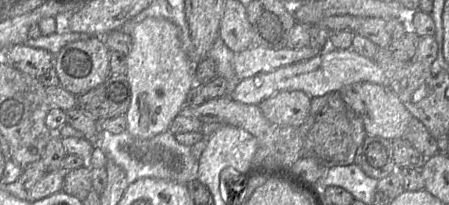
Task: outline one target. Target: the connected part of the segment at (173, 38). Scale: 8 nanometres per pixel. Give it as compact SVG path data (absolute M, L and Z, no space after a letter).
M147 18L130 33L131 50L126 56L126 78L131 89L131 102L126 113L126 130L136 138L149 139L169 129L172 121L186 104L186 98L195 84L195 65L182 47L177 26L161 18Z

